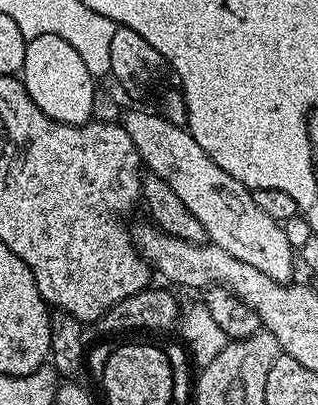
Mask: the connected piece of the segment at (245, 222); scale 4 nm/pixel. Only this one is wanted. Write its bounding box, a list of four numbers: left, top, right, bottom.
[121,109,297,283]

